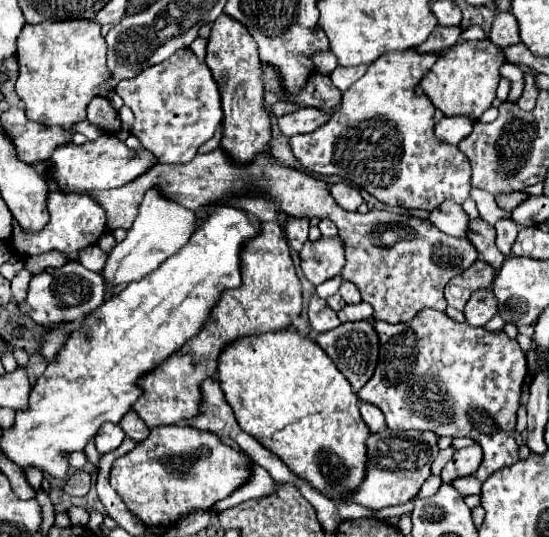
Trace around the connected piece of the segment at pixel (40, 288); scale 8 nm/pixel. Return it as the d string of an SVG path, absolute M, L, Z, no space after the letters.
M66 263L64 267L56 269L52 275L50 273L38 273L32 275L28 295L24 301L18 303L18 309L28 315L34 323L42 327L52 327L52 325L62 325L70 323L76 319L84 319L88 313L98 309L104 301L104 279L100 273L88 271L80 263Z

